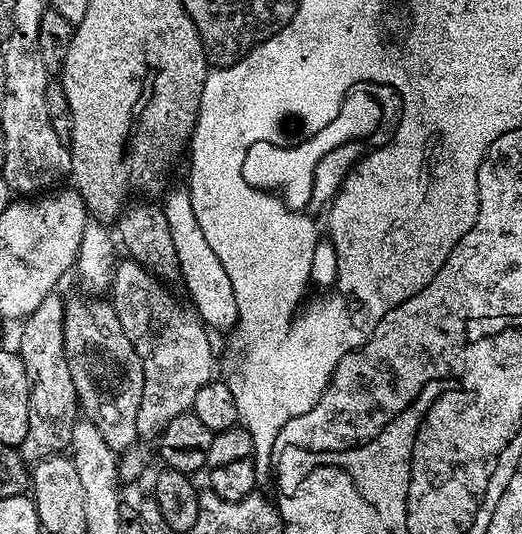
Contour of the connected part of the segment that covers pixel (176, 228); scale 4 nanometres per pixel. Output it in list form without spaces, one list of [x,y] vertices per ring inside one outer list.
[[[184,185],[177,186],[163,201],[163,209],[167,216],[167,224],[171,228],[171,244],[177,249],[179,260],[180,281],[185,281],[189,289],[192,307],[197,311],[201,321],[210,331],[222,330],[228,332],[237,323],[237,309],[235,308],[235,288],[231,288],[231,279],[219,256],[207,244],[203,237],[203,228],[199,228],[199,220],[195,220],[195,208],[191,208],[191,196]]]

